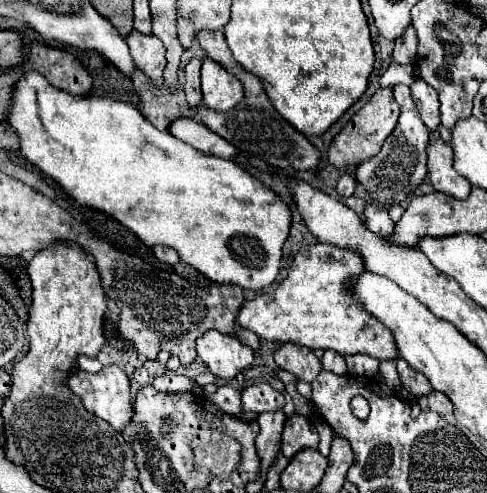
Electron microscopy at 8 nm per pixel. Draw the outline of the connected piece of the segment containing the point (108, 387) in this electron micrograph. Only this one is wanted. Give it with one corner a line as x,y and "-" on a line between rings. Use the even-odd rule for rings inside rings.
111,365
111,367
103,367
99,373
85,373
85,371
77,371
73,377
67,379
69,389
81,397
83,405
87,411
91,411
93,415
105,419
115,431
121,431
123,425
133,417
133,407
131,407
131,393
129,393
129,377
125,375
123,369

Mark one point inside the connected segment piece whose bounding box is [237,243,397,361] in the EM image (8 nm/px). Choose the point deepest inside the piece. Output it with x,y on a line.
311,307

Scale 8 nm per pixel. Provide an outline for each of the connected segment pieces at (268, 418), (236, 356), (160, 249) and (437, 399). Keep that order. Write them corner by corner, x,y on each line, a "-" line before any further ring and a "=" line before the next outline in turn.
277,409
277,411
269,411
269,413
263,413
257,417
257,423
261,427
259,435
257,435
257,449
259,449
259,455
263,457
263,471
269,469
271,461
275,459
275,455
279,453
281,449
281,431
283,431
283,425
285,425
285,413
283,409
=
207,331
197,341
197,355
219,379
235,379
237,373
251,367
255,353
235,335
=
157,245
157,247
153,247
153,253
155,253
155,257
157,257
159,261
163,261
163,263
167,263
167,265
179,263
179,255
177,255
177,251
171,249
171,247
=
431,391
429,395
419,397
417,403
421,405
421,409
431,409
431,411
439,413
441,417
453,413
453,403
451,403
449,397
447,397
445,393
441,393
441,391

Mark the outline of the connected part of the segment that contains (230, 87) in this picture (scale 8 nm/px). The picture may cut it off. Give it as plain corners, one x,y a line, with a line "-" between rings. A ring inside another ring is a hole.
207,57
201,67
201,90
203,104
213,111
229,111
243,99
243,85

